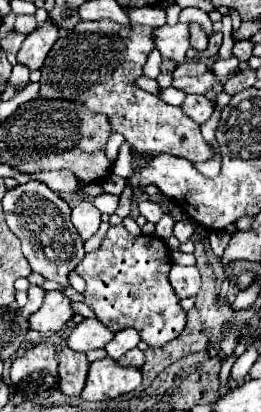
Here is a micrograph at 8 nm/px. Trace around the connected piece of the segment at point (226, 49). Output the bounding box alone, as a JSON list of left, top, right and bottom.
[218,16,234,58]

